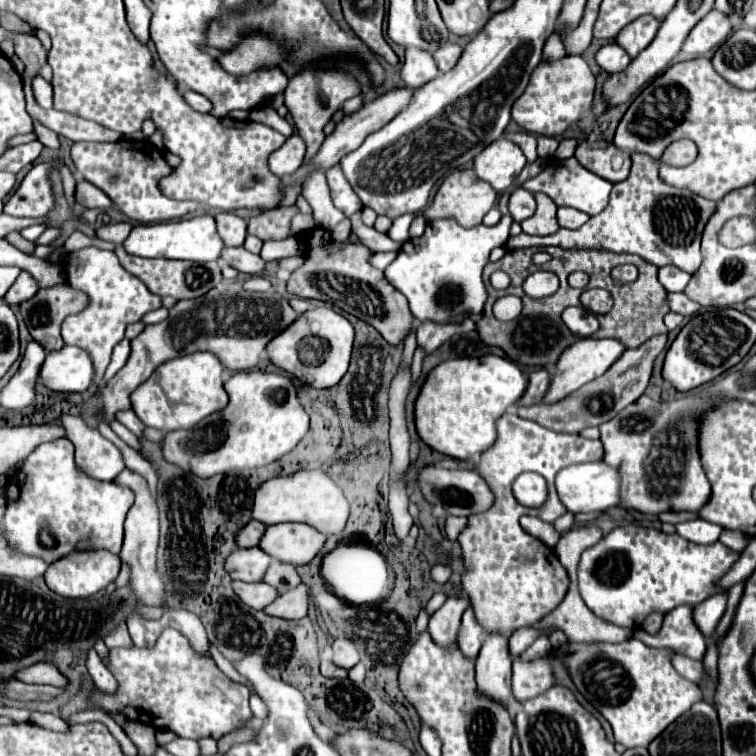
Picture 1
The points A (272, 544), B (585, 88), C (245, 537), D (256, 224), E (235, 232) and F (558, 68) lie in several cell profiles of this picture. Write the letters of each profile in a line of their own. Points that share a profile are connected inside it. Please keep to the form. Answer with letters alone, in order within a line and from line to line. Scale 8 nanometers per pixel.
A
B F
C
D
E

